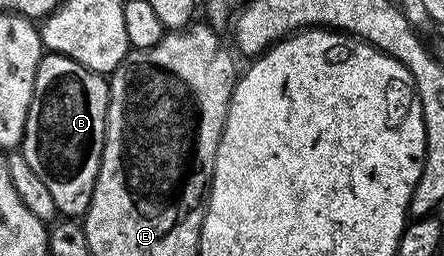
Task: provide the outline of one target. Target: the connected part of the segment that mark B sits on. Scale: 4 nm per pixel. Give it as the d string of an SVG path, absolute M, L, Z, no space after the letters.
M47 51L39 60L21 152L53 195L53 202L64 218L82 218L93 199L93 185L105 143L110 94L111 87L104 74L95 73L65 55Z

